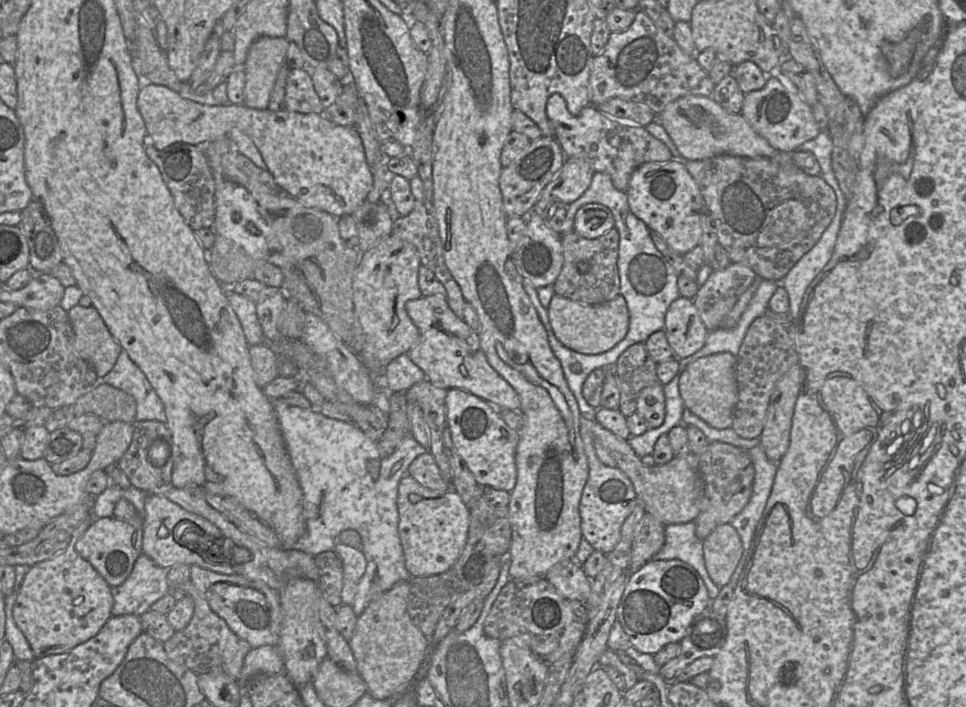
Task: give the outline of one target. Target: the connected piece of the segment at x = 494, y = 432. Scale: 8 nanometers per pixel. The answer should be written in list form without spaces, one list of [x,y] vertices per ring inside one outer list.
[[[460,389],[448,390],[446,416],[456,452],[465,461],[476,482],[482,487],[511,492],[517,481],[516,450],[519,432],[505,423],[496,407]]]

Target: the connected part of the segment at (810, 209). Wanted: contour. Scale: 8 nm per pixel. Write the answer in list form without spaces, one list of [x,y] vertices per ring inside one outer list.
[[[780,152],[775,156],[775,158],[747,158],[731,155],[720,155],[701,161],[687,161],[685,167],[698,185],[705,202],[707,212],[713,219],[713,224],[718,237],[718,244],[725,249],[731,261],[731,264],[725,269],[711,271],[706,281],[699,286],[697,294],[692,299],[706,328],[708,331],[713,331],[719,328],[719,324],[722,319],[732,310],[740,296],[753,284],[757,278],[768,281],[780,281],[785,275],[788,274],[793,266],[817,244],[822,234],[831,224],[835,216],[837,209],[836,194],[821,176],[809,176],[799,169],[795,165],[791,153]]]

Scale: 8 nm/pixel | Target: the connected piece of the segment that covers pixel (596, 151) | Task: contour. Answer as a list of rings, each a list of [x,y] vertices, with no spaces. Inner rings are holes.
[[[559,94],[551,95],[546,103],[546,115],[554,129],[554,138],[569,158],[583,158],[594,172],[610,176],[614,187],[626,192],[633,172],[649,162],[672,161],[669,148],[652,136],[646,127],[624,123],[607,116],[595,106],[588,105],[578,115],[572,115]]]

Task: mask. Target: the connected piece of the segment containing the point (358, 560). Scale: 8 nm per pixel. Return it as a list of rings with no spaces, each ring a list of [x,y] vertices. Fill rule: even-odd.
[[[340,542],[336,543],[333,551],[340,558],[343,567],[342,604],[350,605],[365,572],[367,561],[361,549]]]

